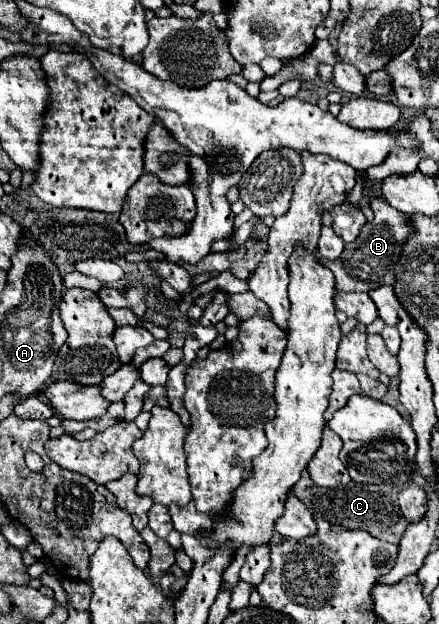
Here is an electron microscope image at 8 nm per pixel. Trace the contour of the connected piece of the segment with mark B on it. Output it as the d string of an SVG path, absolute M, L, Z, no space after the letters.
M374 197L370 201L370 209L374 211L374 221L362 227L358 239L348 243L344 247L344 253L336 261L318 259L334 273L336 293L370 293L380 285L394 285L394 271L396 261L400 261L400 249L404 247L404 241L408 241L408 237L416 233L416 229L410 225L410 217L400 213L398 209L392 209L392 205L388 205L388 201L384 201L382 197Z

